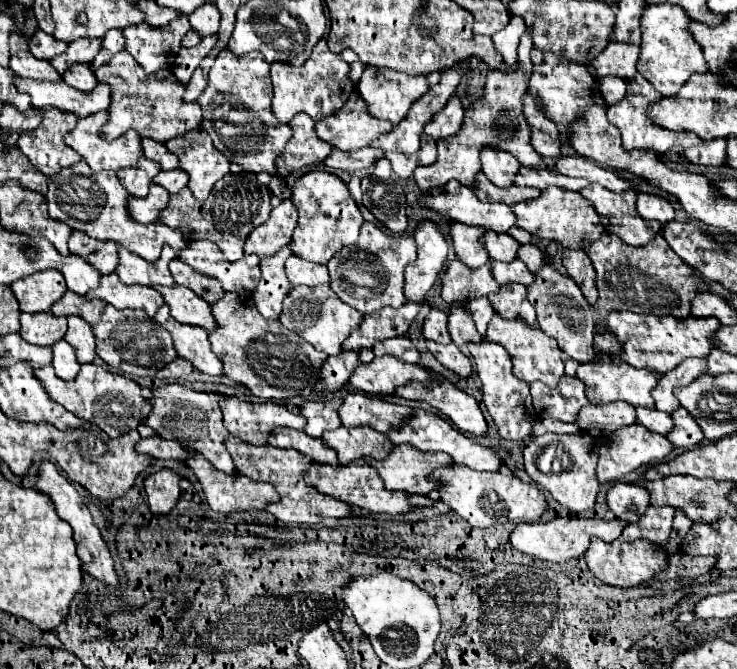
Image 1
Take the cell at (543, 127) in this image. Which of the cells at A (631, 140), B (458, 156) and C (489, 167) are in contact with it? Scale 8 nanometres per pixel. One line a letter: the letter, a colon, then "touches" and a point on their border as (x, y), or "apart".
A: apart
B: touches (529, 127)
C: apart

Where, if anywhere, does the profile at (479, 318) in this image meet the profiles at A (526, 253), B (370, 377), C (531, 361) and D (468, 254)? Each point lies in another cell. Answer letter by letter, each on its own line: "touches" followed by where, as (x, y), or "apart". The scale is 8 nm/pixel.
A: apart
B: apart
C: touches (487, 325)
D: apart

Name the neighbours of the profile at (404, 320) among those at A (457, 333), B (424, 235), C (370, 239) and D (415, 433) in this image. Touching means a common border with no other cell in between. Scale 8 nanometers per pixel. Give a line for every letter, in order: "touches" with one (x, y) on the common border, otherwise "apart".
A: apart
B: touches (414, 302)
C: touches (384, 307)
D: apart

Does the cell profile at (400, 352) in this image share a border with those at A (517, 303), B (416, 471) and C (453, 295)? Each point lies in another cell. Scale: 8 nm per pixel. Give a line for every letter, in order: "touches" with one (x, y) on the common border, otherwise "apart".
A: apart
B: apart
C: apart

